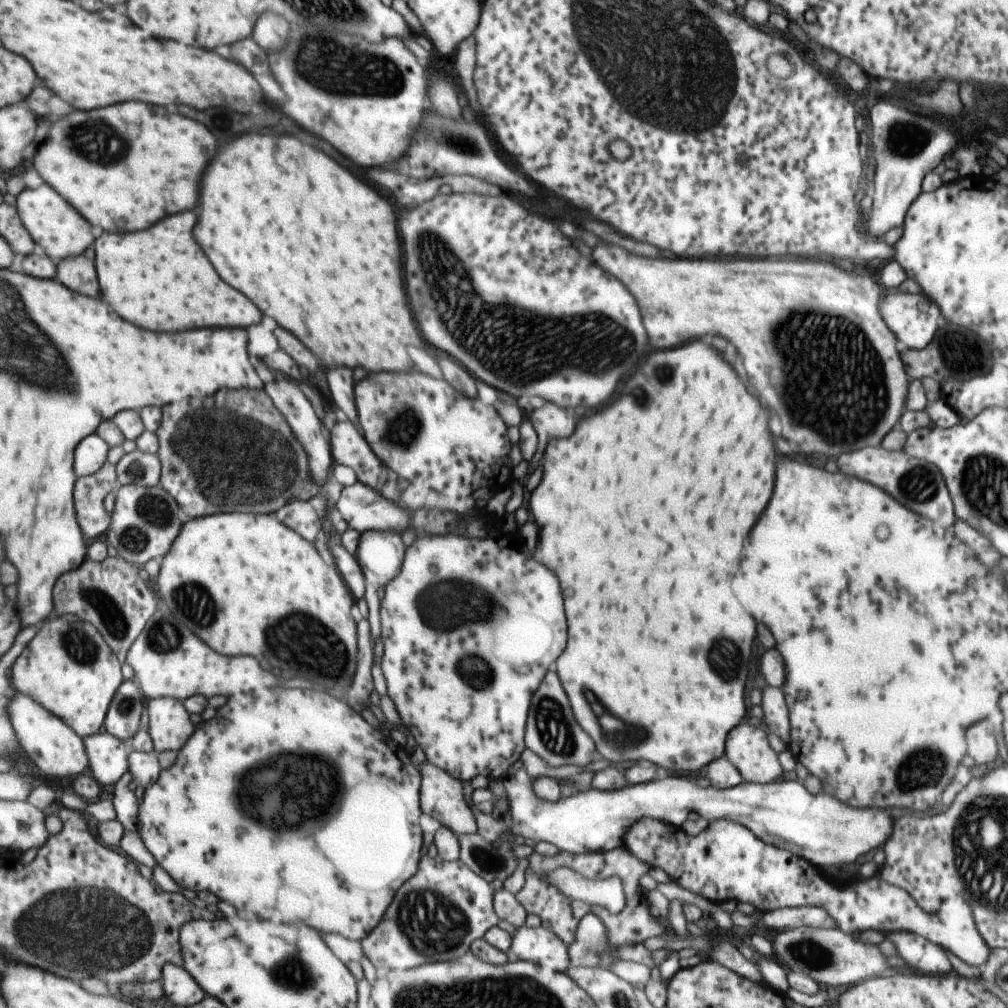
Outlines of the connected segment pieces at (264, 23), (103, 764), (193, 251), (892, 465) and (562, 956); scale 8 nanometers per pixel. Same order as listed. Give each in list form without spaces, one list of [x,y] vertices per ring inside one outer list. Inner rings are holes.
[[[265,12],[259,18],[253,34],[253,38],[265,50],[281,48],[287,42],[287,36],[289,36],[289,22],[285,22],[285,18],[281,18],[281,14],[275,12]]]
[[[109,731],[98,732],[83,740],[89,754],[93,776],[103,785],[117,784],[129,772],[130,742],[115,738]]]
[[[181,212],[175,216],[165,218],[163,222],[155,224],[151,230],[135,232],[135,234],[103,234],[94,242],[97,250],[94,260],[99,272],[101,282],[101,294],[123,318],[135,322],[141,328],[153,330],[153,332],[177,332],[177,330],[193,330],[193,328],[249,328],[255,326],[255,322],[261,322],[263,314],[261,310],[239,290],[229,286],[215,270],[215,266],[209,262],[201,246],[193,238],[193,228],[197,222],[195,212]]]
[[[877,445],[839,454],[836,466],[841,474],[863,478],[865,482],[887,490],[887,494],[891,494],[895,502],[903,502],[903,508],[907,508],[909,512],[915,512],[931,522],[939,522],[941,526],[953,524],[953,506],[945,490],[945,482],[933,464],[912,458],[902,450],[887,451]]]
[[[523,924],[514,928],[508,954],[511,958],[535,963],[558,973],[569,968],[565,944],[552,930],[541,926],[527,928]]]

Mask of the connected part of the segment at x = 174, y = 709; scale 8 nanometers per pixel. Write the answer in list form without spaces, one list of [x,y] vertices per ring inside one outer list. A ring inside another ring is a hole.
[[[156,698],[147,703],[147,708],[149,736],[153,738],[155,752],[181,753],[198,726],[193,724],[184,703],[175,698]]]

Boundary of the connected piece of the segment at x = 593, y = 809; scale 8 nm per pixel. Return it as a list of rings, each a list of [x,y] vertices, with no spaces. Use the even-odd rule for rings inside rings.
[[[523,766],[509,778],[502,782],[504,793],[509,800],[509,835],[514,838],[523,838],[531,840],[534,844],[537,842],[549,842],[557,847],[557,850],[568,852],[569,854],[595,854],[595,852],[607,852],[611,848],[621,846],[625,832],[631,828],[633,822],[641,818],[651,818],[659,820],[663,824],[678,827],[687,820],[689,812],[695,812],[701,818],[717,820],[725,818],[735,824],[746,826],[755,838],[773,846],[783,846],[783,850],[791,850],[791,854],[799,854],[799,858],[807,858],[807,862],[815,866],[831,866],[831,864],[849,864],[857,856],[867,854],[873,848],[879,848],[893,830],[893,818],[887,810],[855,810],[849,808],[841,802],[837,802],[833,796],[827,794],[809,794],[805,790],[803,783],[795,780],[769,782],[767,784],[742,782],[727,789],[716,789],[709,785],[705,788],[695,785],[693,780],[687,780],[683,776],[667,776],[661,780],[651,780],[637,784],[637,786],[625,786],[619,790],[603,792],[602,790],[587,790],[581,794],[571,794],[567,798],[559,798],[555,802],[537,797],[531,790],[531,779],[524,772]]]

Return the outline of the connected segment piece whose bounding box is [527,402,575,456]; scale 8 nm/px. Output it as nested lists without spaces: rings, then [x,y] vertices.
[[[543,404],[539,408],[535,408],[531,412],[531,416],[527,417],[527,420],[531,420],[537,436],[539,436],[539,442],[537,442],[537,456],[543,454],[545,446],[549,440],[553,438],[567,438],[573,434],[573,428],[575,428],[575,418],[569,410],[561,410],[557,408],[555,404]]]

